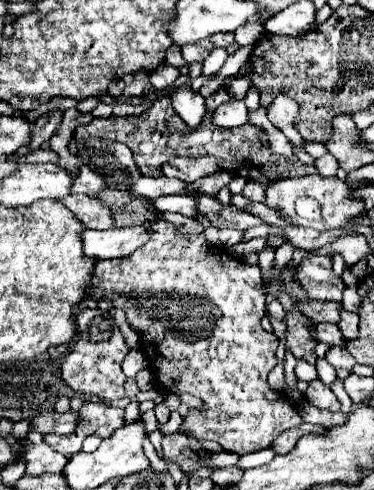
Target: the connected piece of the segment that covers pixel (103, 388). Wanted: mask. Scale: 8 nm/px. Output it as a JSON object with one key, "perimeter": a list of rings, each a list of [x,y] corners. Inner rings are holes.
{"perimeter":[[[99,308],[83,310],[75,316],[75,324],[79,330],[79,340],[71,348],[71,352],[63,358],[61,364],[61,376],[63,380],[77,392],[93,394],[105,400],[123,398],[125,396],[125,380],[127,376],[121,370],[121,364],[125,356],[129,354],[129,346],[115,324],[115,320],[109,316],[109,312],[101,312]]]}

